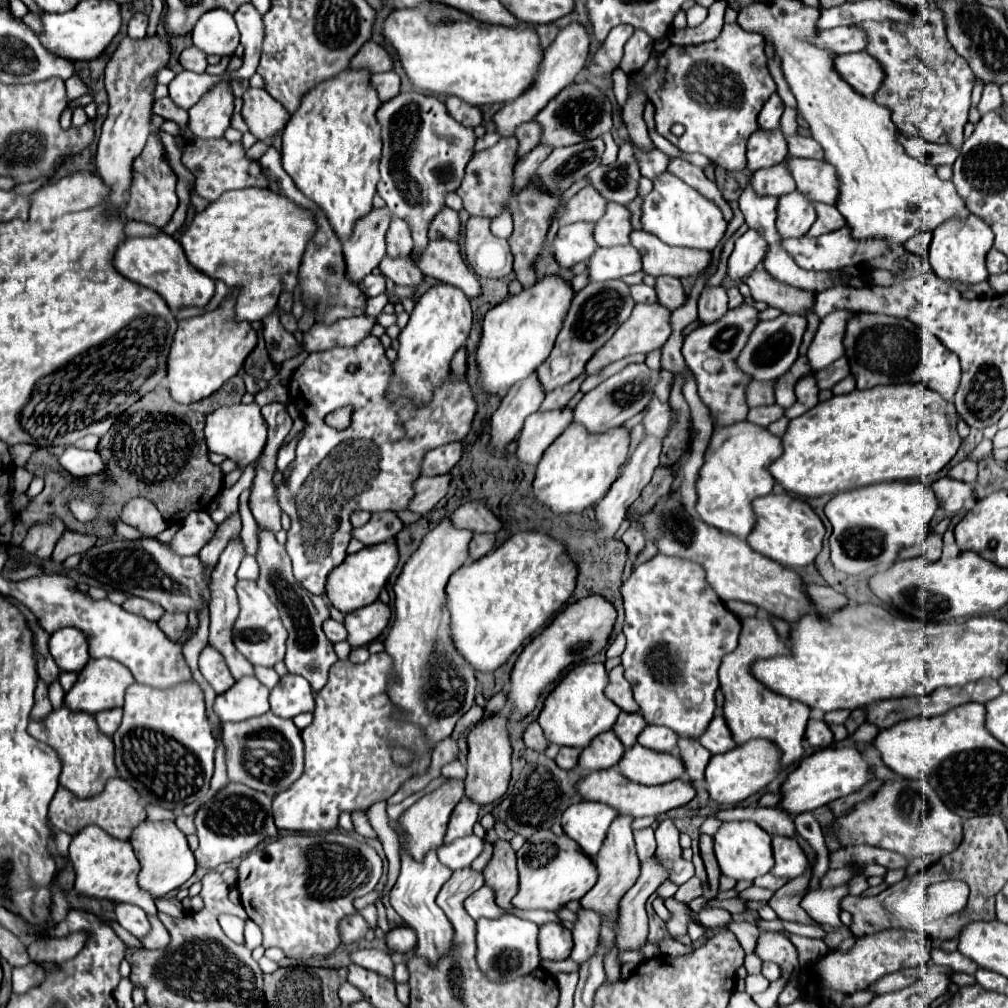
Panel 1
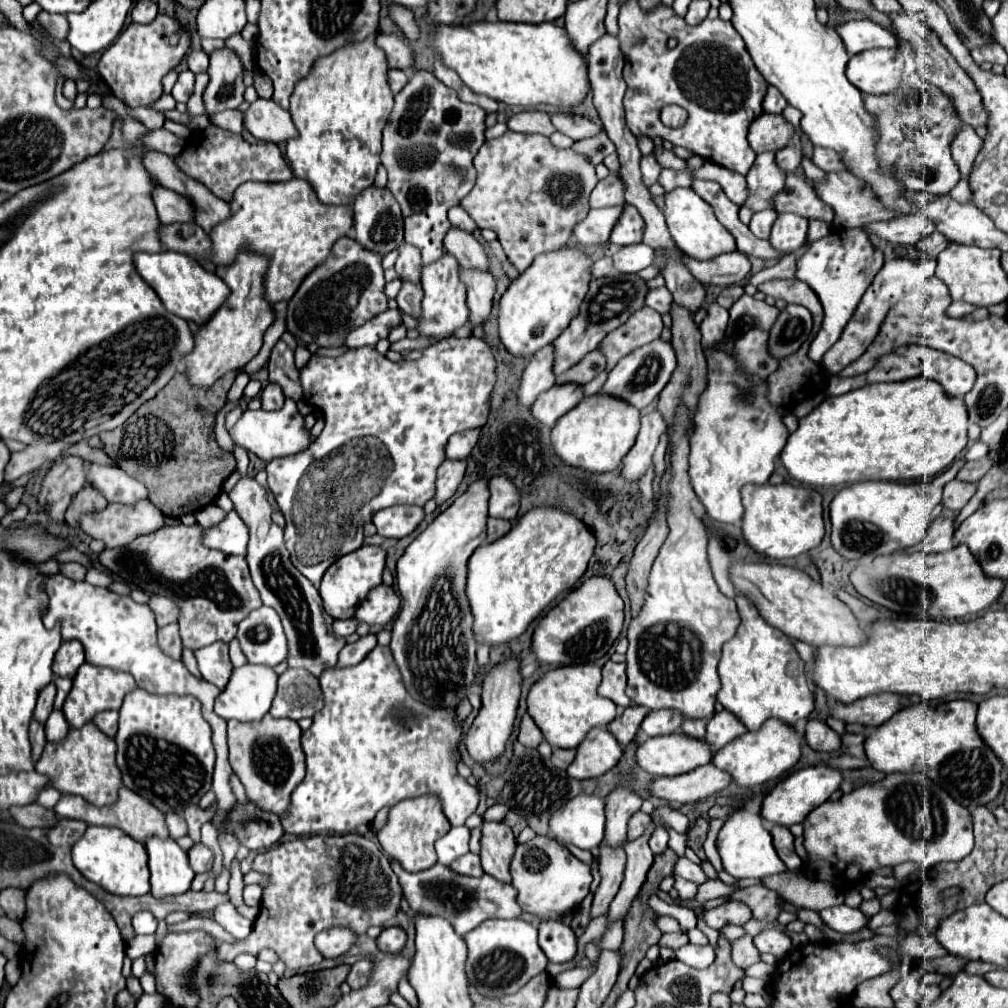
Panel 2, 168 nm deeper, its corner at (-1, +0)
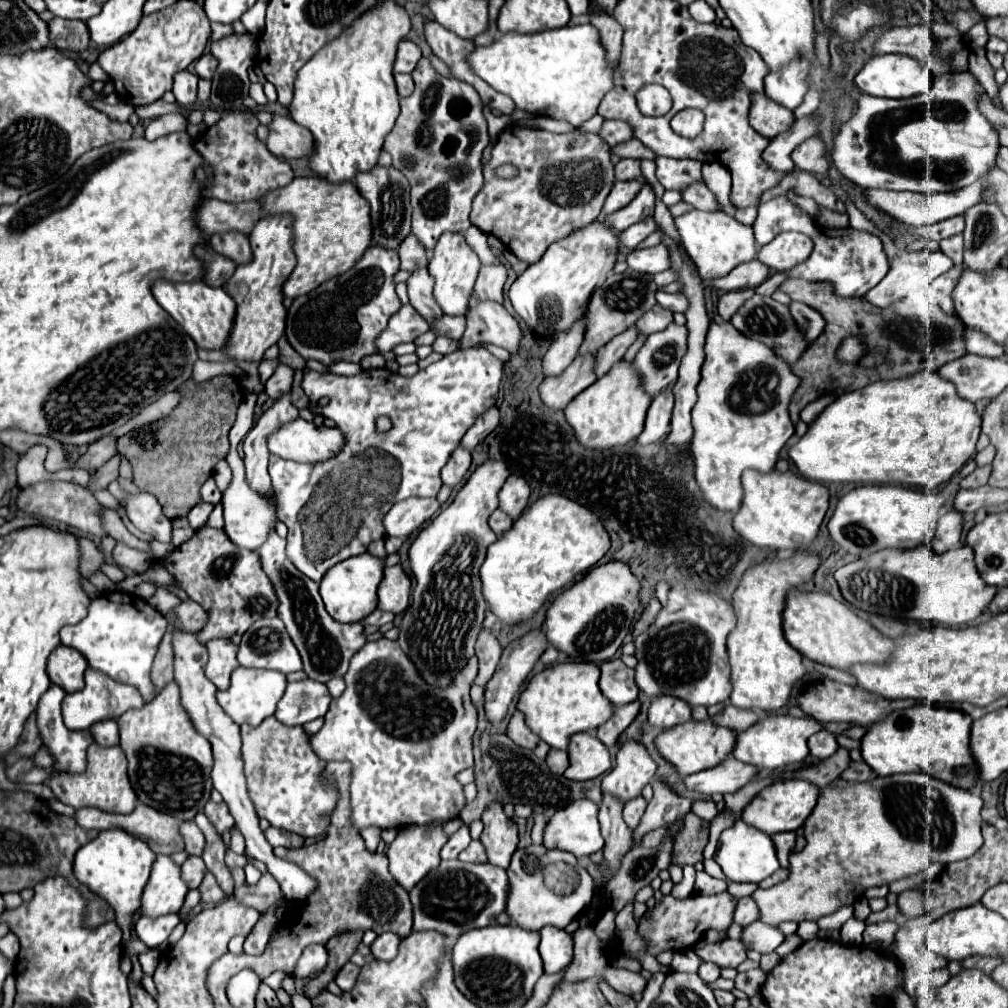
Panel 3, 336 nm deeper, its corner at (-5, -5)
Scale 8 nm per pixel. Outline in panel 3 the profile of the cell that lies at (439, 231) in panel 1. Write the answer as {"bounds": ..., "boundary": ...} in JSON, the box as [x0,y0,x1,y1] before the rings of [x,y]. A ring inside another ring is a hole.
{"bounds":[474,266,506,304],"boundary":[[[482,266],[474,290],[480,296],[480,300],[492,300],[492,302],[502,304],[504,282],[506,282],[506,268],[504,266]]]}

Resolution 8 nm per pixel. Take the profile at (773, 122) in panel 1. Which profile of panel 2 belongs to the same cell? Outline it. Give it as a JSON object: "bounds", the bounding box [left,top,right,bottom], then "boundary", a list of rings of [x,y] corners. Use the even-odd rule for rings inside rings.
{"bounds":[762,85,788,115],"boundary":[[[770,85],[770,87],[768,87],[768,93],[766,93],[766,97],[764,97],[764,105],[762,105],[762,107],[764,107],[764,113],[780,115],[786,105],[788,105],[788,103],[784,101],[782,93],[778,93],[778,89],[774,89],[774,87]]]}

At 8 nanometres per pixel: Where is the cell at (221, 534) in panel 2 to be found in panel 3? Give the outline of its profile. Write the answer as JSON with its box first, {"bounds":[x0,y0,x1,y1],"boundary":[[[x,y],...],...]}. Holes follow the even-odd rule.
{"bounds":[222,444,278,550],"boundary":[[[230,444],[230,452],[228,452],[226,460],[228,460],[230,468],[232,468],[232,480],[230,480],[228,488],[222,492],[224,530],[226,530],[226,534],[230,536],[230,540],[236,546],[256,550],[258,546],[262,546],[262,542],[266,542],[270,530],[276,528],[276,522],[278,522],[276,496],[270,498],[270,502],[266,502],[266,498],[262,498],[262,494],[254,494],[254,490],[250,490],[250,486],[246,482],[246,472],[244,472],[242,458],[240,458],[238,450],[234,448],[234,444]]]}

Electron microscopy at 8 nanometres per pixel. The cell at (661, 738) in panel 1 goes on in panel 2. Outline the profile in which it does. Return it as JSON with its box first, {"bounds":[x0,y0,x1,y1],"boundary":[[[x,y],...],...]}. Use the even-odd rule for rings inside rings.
{"bounds":[642,709,682,737],"boundary":[[[662,709],[662,711],[650,711],[646,719],[642,721],[642,731],[648,737],[662,737],[662,735],[674,735],[680,731],[682,715]]]}

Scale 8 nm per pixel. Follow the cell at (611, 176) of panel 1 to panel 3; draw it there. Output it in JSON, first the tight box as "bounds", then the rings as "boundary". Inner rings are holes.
{"bounds":[656,158,704,190],"boundary":[[[656,158],[656,178],[666,190],[682,190],[690,186],[690,182],[704,182],[702,178],[702,162],[694,162],[690,158]]]}

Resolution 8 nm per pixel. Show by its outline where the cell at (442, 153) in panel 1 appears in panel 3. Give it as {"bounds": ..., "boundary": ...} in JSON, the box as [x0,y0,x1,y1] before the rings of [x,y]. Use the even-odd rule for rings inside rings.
{"bounds":[384,58,488,252],"boundary":[[[422,58],[418,62],[412,78],[416,82],[416,88],[408,98],[402,98],[400,116],[396,118],[394,128],[386,136],[384,148],[392,154],[392,166],[402,170],[412,184],[414,212],[411,217],[411,232],[414,232],[426,250],[431,252],[442,232],[466,232],[470,228],[470,204],[484,182],[480,158],[482,150],[488,146],[488,128],[482,112],[482,100],[472,86],[466,86],[466,82],[440,76],[432,68],[428,58]]]}

